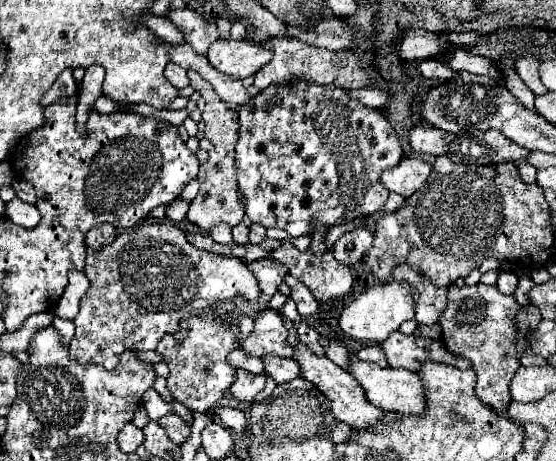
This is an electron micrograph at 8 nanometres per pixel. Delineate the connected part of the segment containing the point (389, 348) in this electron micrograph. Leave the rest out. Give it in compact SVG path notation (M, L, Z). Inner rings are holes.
M395 331L393 337L387 337L381 343L381 349L387 355L387 361L391 367L401 367L407 371L419 371L423 363L433 361L433 363L445 363L461 369L469 369L469 361L455 357L449 353L443 345L443 341L433 341L425 337L415 337L415 335L403 335L401 331Z

